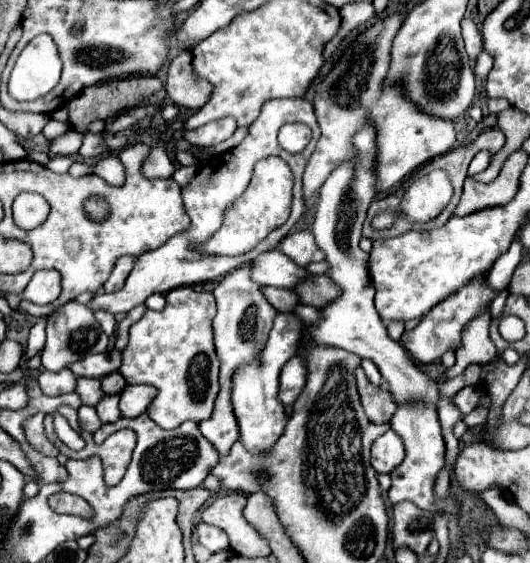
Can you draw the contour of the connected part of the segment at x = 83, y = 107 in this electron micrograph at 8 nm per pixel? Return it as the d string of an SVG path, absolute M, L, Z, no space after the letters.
M130 77L130 79L116 79L116 81L106 81L106 83L98 83L94 87L86 87L80 95L76 95L70 103L70 125L80 131L86 133L88 125L96 119L104 119L122 111L128 111L132 107L136 107L140 101L146 101L150 95L154 95L156 91L162 89L162 83L158 77Z

